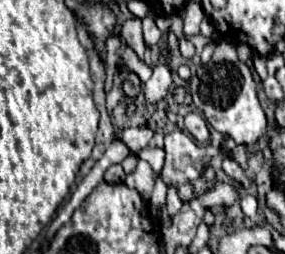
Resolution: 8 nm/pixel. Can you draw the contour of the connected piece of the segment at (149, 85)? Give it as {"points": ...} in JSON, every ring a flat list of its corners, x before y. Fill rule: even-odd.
{"points":[[159,63,153,69,151,79,147,83,143,83,145,101,151,103,151,105,155,105,155,103,163,101,169,95,169,89,171,89,171,71,167,69,167,65]]}

